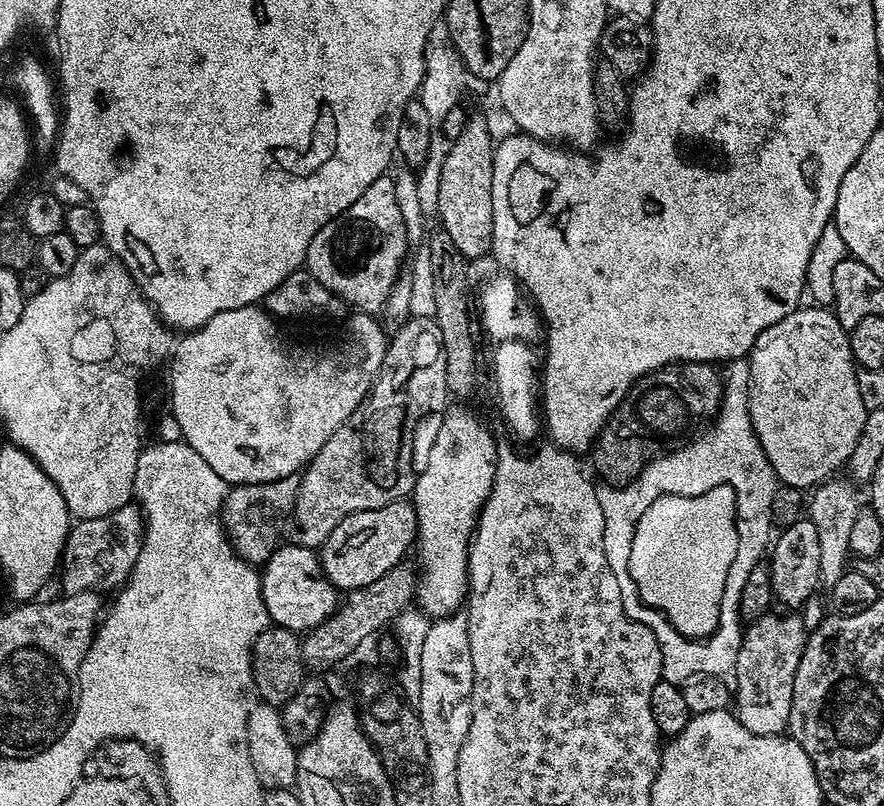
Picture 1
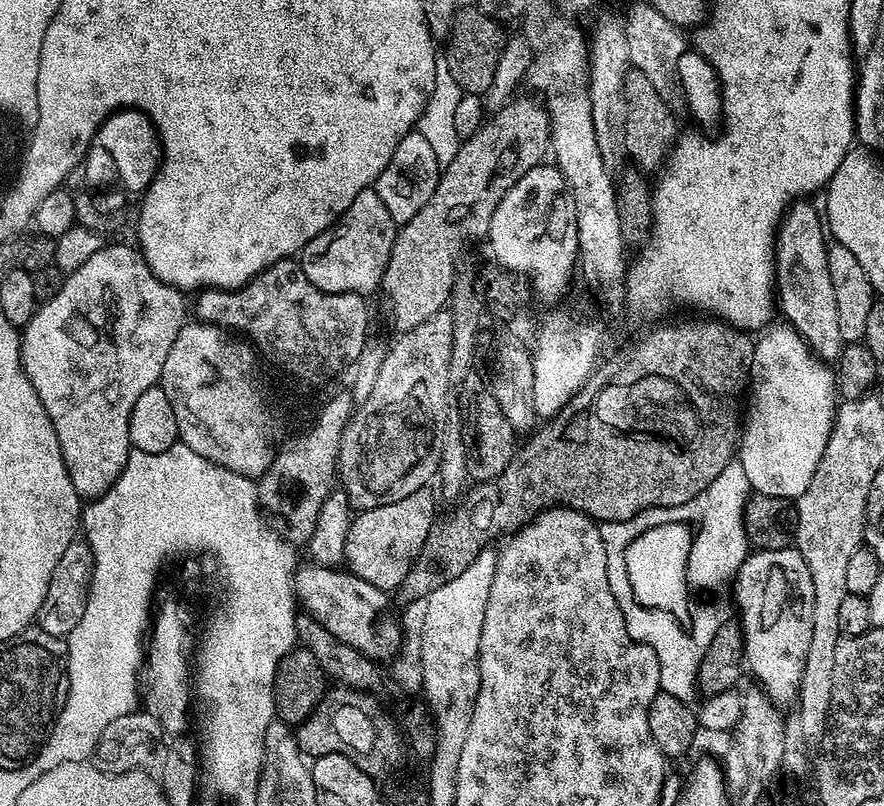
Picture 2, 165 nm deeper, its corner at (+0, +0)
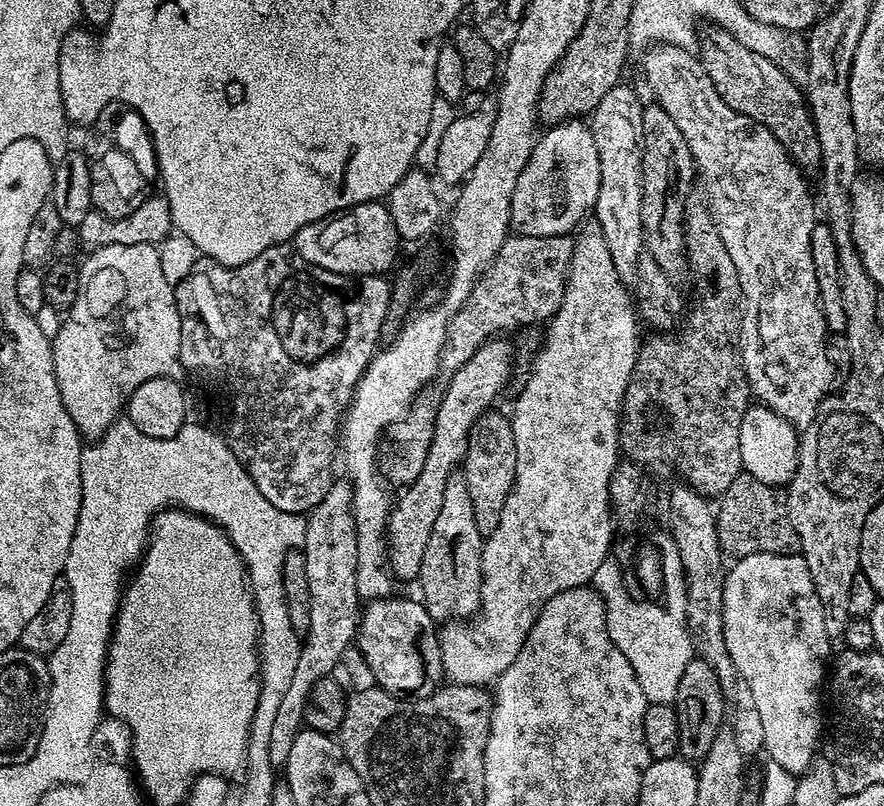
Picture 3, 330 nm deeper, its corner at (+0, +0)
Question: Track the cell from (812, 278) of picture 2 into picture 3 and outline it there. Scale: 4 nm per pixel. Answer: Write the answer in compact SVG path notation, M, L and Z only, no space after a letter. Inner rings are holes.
M653 44L643 53L643 56L644 76L648 79L648 88L656 95L653 96L655 103L659 104L662 110L666 110L666 114L670 114L674 126L678 126L678 130L682 130L682 138L686 138L686 146L692 155L695 175L698 177L699 183L700 180L704 183L702 192L712 213L713 222L718 226L718 234L722 234L722 243L730 253L731 260L734 261L734 270L738 270L738 282L740 283L742 297L742 311L738 316L740 361L744 363L744 373L748 379L751 395L761 405L780 415L794 429L806 429L812 425L812 420L820 408L821 400L833 391L832 372L834 373L832 357L828 355L826 347L826 341L829 339L830 333L824 324L824 315L820 309L820 291L814 274L814 260L812 258L812 231L818 222L818 204L814 199L813 189L812 192L808 189L808 184L804 181L805 173L798 167L796 161L789 156L786 149L780 145L778 138L774 138L774 134L770 134L770 130L757 126L749 116L738 114L738 110L726 106L726 102L722 102L722 94L718 94L718 90L714 90L714 82L710 82L703 64L689 49L679 48L676 45Z

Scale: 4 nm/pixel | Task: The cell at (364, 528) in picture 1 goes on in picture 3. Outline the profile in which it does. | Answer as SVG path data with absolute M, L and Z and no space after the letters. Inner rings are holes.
M493 338L484 343L453 376L447 377L444 388L436 404L434 418L434 438L430 440L430 450L426 454L426 466L422 474L395 501L388 513L388 566L397 581L415 581L420 575L422 553L426 551L426 541L430 530L434 530L434 518L442 506L442 493L446 491L446 482L454 470L464 463L468 450L468 435L480 421L481 416L493 407L500 391L508 384L508 375L512 372L512 348L507 339Z

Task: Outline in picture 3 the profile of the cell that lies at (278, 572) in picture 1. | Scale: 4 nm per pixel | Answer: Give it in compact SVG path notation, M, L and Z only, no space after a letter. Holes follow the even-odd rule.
M393 594L382 600L374 600L363 605L359 613L359 629L355 636L355 643L360 644L360 656L373 676L375 687L392 696L415 698L429 696L441 687L445 679L440 653L440 634L437 621L430 618L430 614L419 599L399 600L399 595Z

